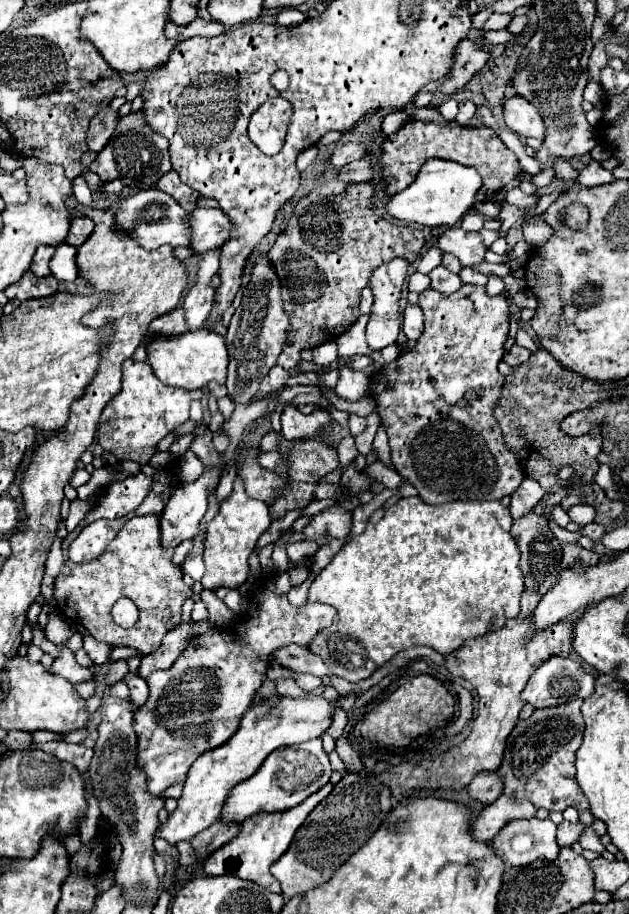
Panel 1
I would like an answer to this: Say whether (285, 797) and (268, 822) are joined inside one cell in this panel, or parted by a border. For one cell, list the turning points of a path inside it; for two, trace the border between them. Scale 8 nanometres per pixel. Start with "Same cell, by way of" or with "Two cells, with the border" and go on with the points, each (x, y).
Two cells, with the border (242, 823), (245, 819), (260, 812), (274, 813), (291, 810), (299, 805), (299, 803), (305, 802), (305, 799), (308, 799), (313, 794)

